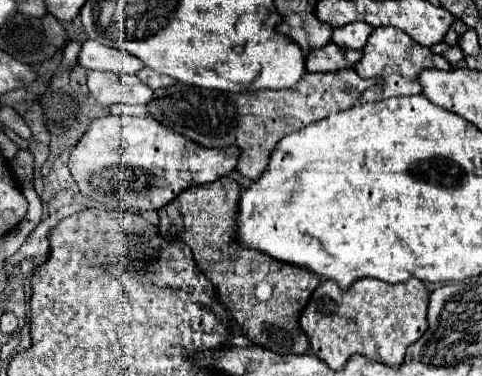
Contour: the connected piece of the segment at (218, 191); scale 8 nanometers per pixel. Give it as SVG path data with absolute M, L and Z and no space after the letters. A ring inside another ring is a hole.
M221 177L213 183L199 185L177 195L177 199L159 211L159 220L157 210L143 212L142 217L154 226L159 222L159 231L165 239L179 239L193 251L193 259L199 271L213 283L219 303L231 313L255 345L279 355L307 353L309 339L299 327L299 317L321 279L319 275L311 275L299 267L269 259L259 251L243 249L233 241L239 195L241 187L237 181ZM259 283L269 283L271 295L267 299L257 299Z

